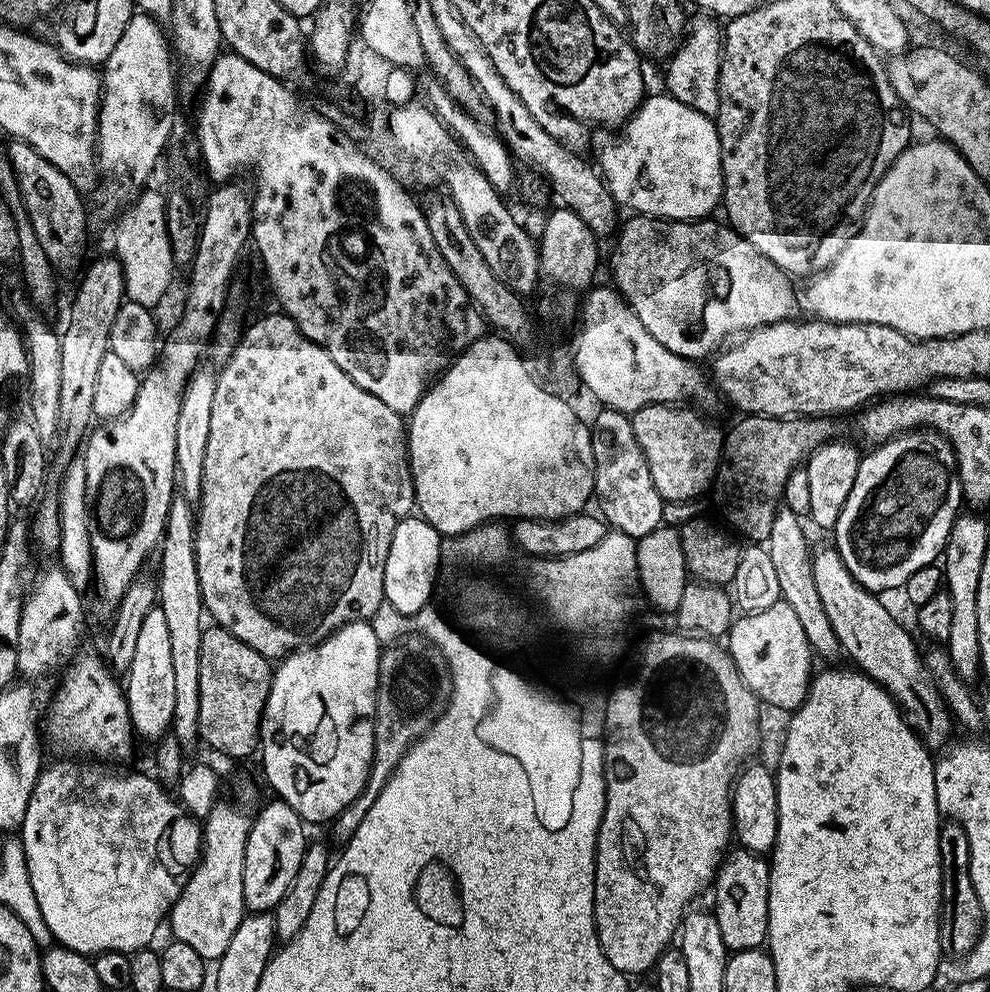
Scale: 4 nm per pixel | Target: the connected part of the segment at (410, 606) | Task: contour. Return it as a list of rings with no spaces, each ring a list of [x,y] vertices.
[[[408,514],[397,519],[394,538],[386,558],[384,575],[384,598],[403,616],[412,618],[427,606],[434,596],[438,584],[438,573],[442,568],[442,537],[419,515]]]

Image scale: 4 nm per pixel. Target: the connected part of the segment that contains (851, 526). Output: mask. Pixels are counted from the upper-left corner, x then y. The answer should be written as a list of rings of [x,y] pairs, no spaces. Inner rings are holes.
[[[913,430],[891,436],[884,444],[877,444],[860,457],[858,478],[854,478],[854,490],[838,514],[834,529],[834,547],[839,552],[846,570],[868,592],[885,594],[891,588],[903,589],[916,570],[935,565],[941,559],[952,523],[962,508],[960,471],[950,442],[931,430]]]

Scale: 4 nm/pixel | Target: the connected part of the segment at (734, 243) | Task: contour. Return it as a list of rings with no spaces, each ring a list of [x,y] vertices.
[[[639,214],[627,218],[614,236],[616,249],[612,252],[611,283],[631,306],[638,322],[642,322],[666,350],[685,360],[700,362],[703,356],[708,358],[721,351],[725,341],[737,334],[753,332],[764,324],[790,320],[797,315],[798,294],[792,290],[792,282],[727,223],[715,224],[712,218],[661,220],[658,216]]]

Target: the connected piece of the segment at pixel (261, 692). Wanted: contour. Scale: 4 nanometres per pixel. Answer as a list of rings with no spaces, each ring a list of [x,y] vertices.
[[[219,626],[205,627],[201,634],[201,646],[199,647],[199,675],[198,675],[198,714],[200,715],[199,731],[206,737],[213,736],[220,744],[225,744],[225,749],[231,750],[236,754],[252,754],[263,745],[264,733],[267,727],[268,707],[272,701],[272,694],[275,684],[278,679],[278,672],[275,668],[273,661],[266,659],[262,654],[258,654],[254,650],[250,650],[246,646],[242,646],[239,640],[234,638],[234,634],[230,634],[230,630]]]

